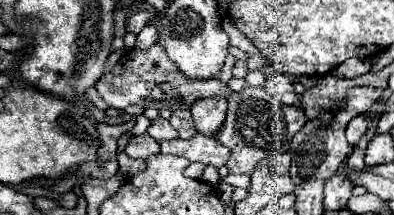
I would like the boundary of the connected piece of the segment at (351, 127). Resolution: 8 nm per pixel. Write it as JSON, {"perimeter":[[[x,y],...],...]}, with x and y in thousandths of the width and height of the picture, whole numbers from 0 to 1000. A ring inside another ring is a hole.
{"perimeter":[[[898,544],[888,572],[883,572],[883,600],[878,600],[878,637],[883,637],[883,665],[888,674],[904,674],[904,656],[914,656],[914,637],[934,609],[934,563],[924,544]]]}

